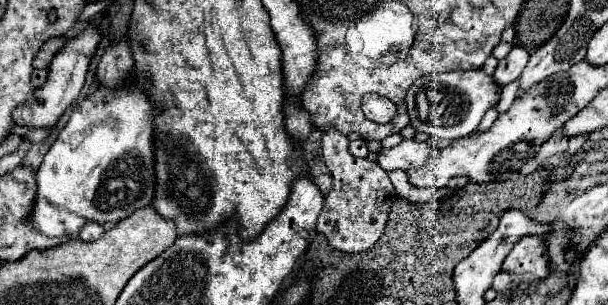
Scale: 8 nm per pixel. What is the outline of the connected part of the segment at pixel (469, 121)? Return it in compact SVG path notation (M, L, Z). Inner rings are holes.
M484 69L424 75L406 93L410 125L416 131L424 131L430 137L440 137L440 139L466 137L472 131L476 131L486 109L498 103L500 99L498 89L500 87L494 83L490 75L484 73Z

